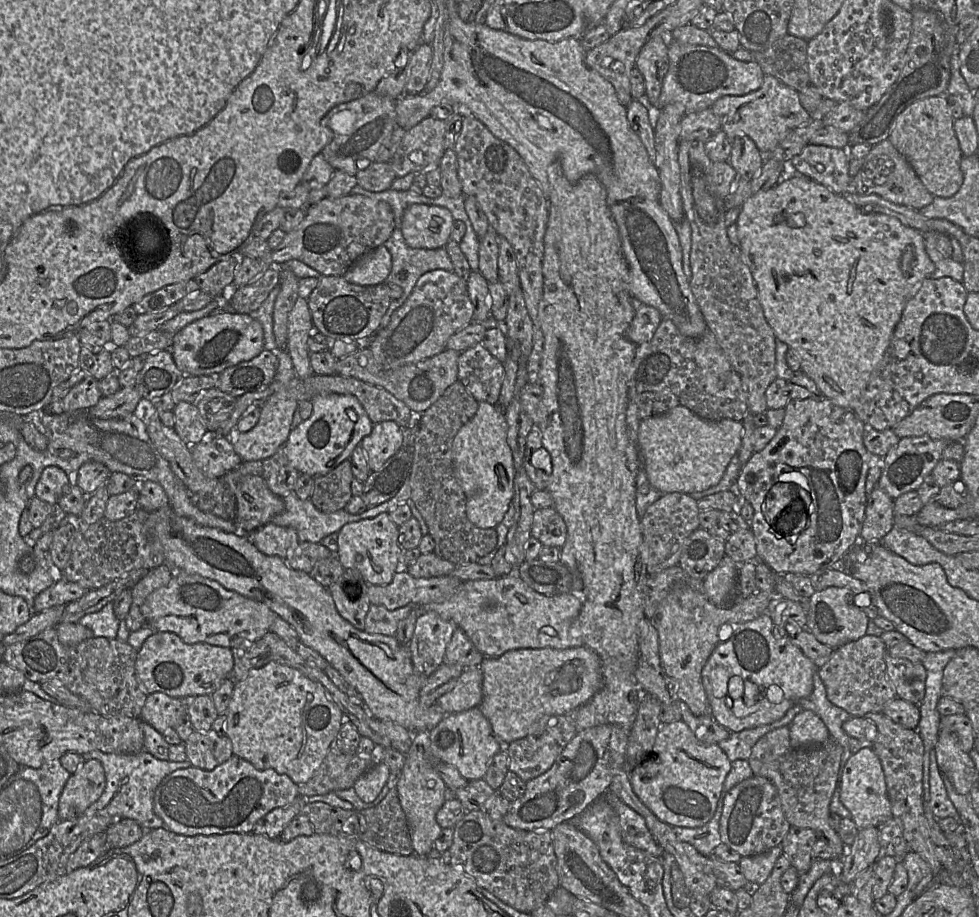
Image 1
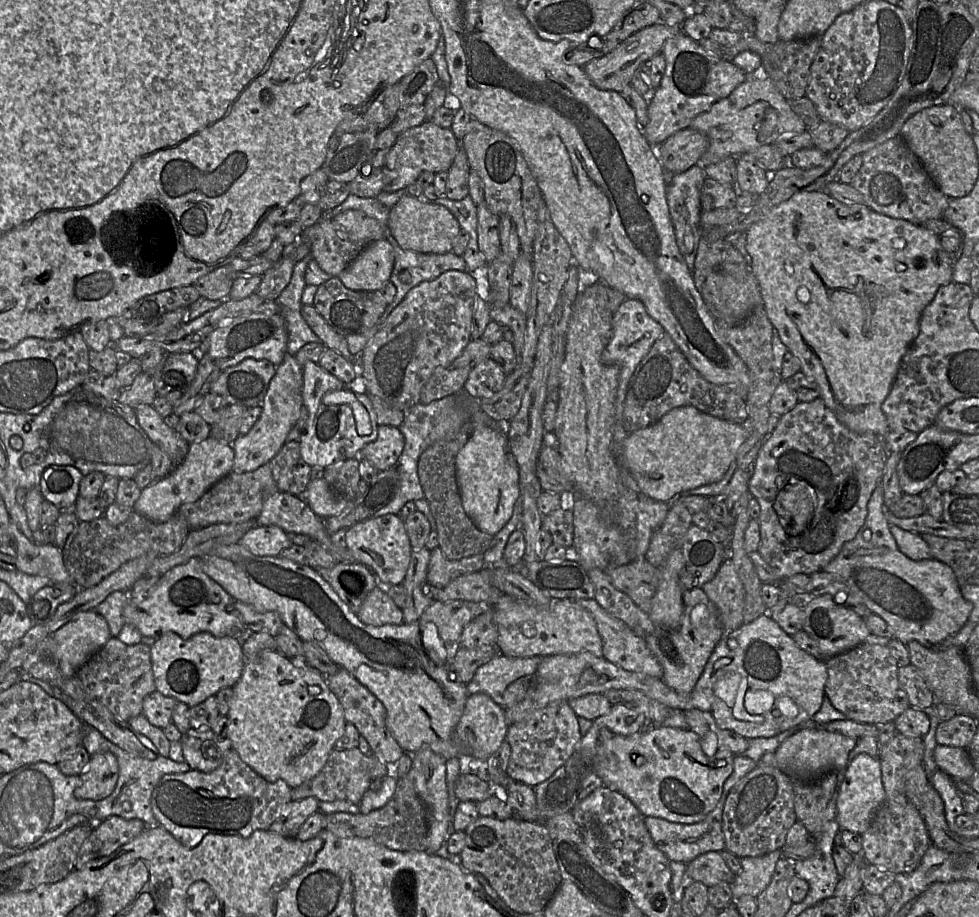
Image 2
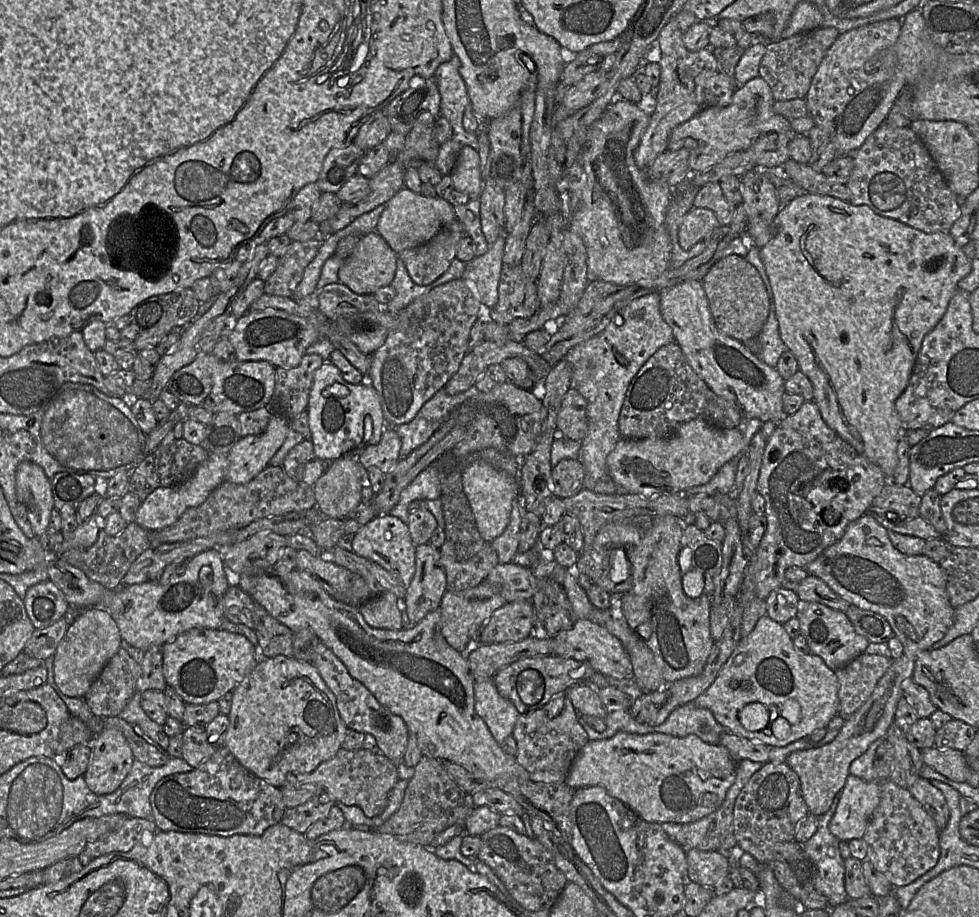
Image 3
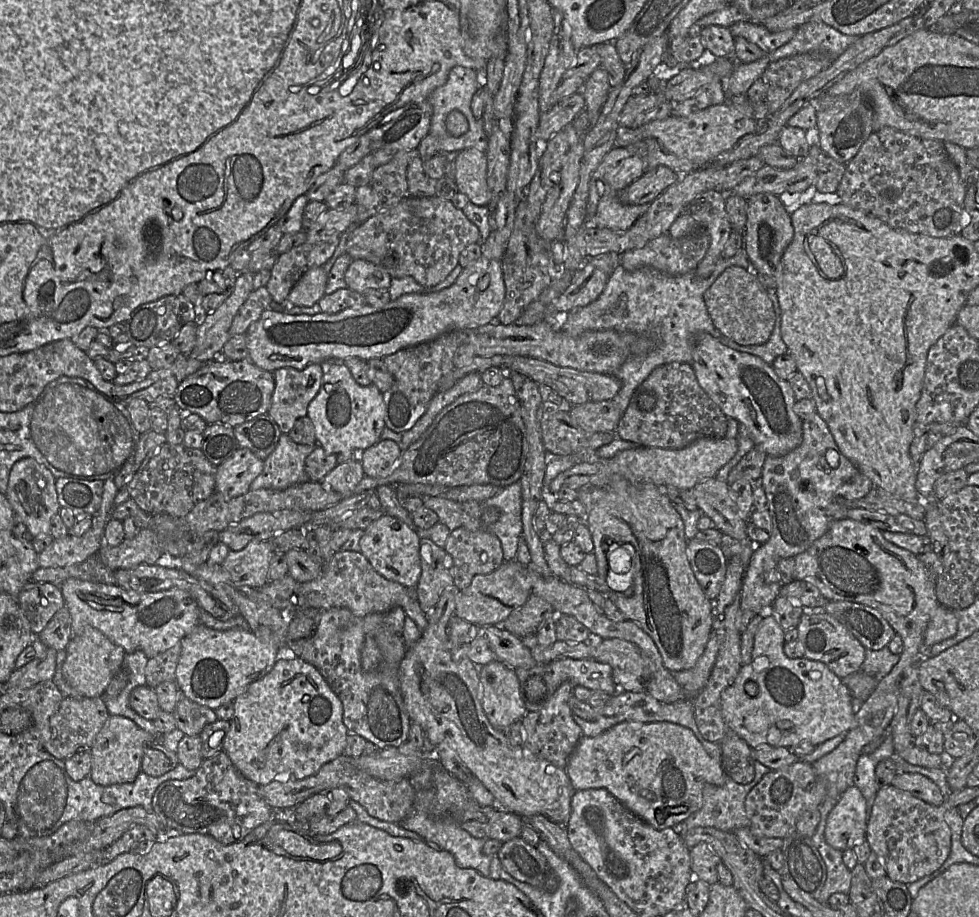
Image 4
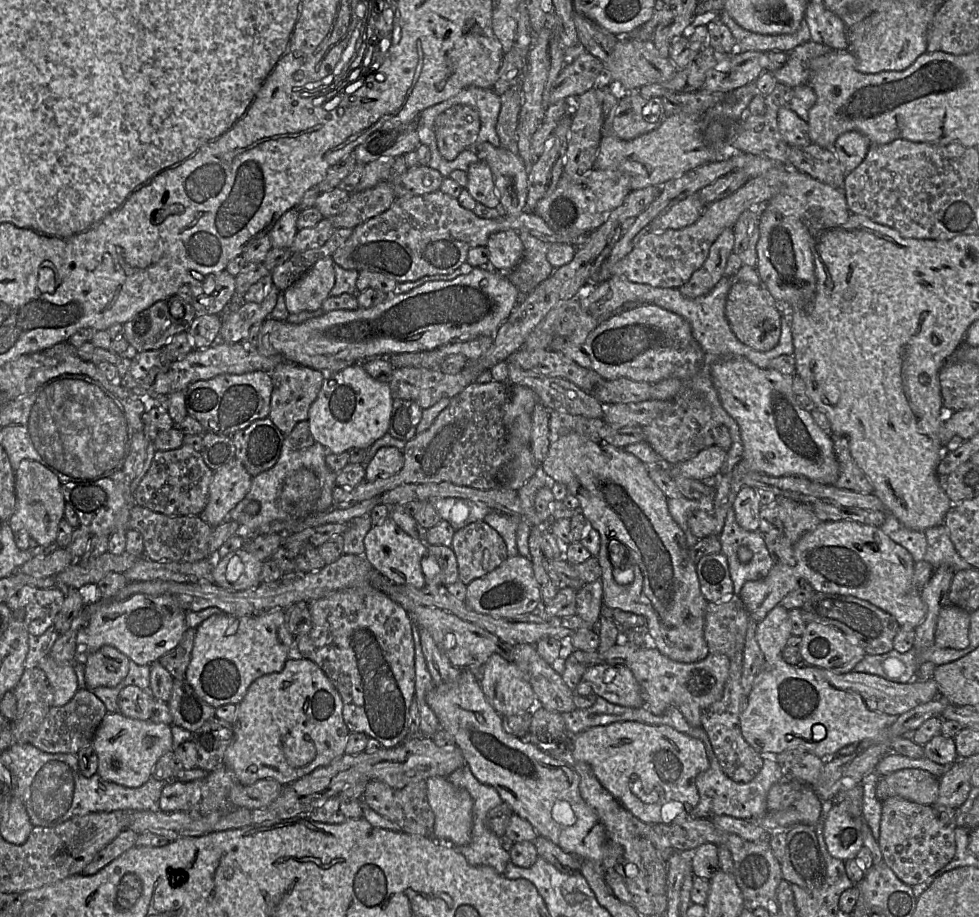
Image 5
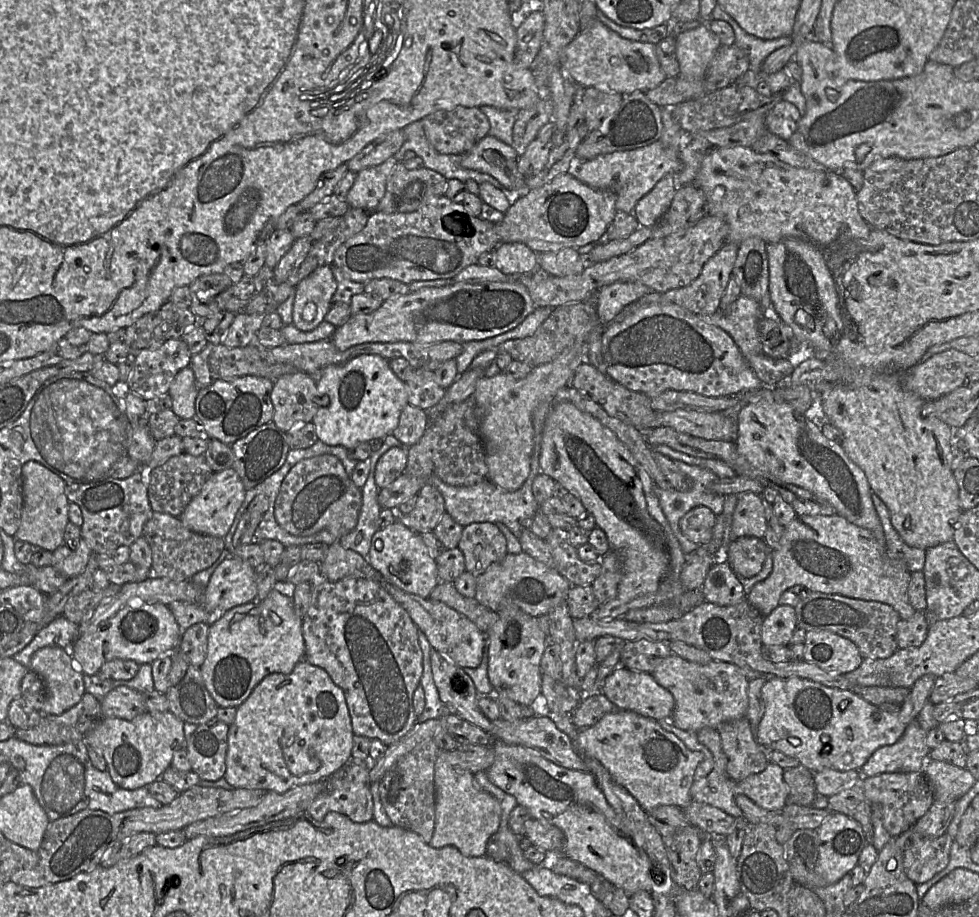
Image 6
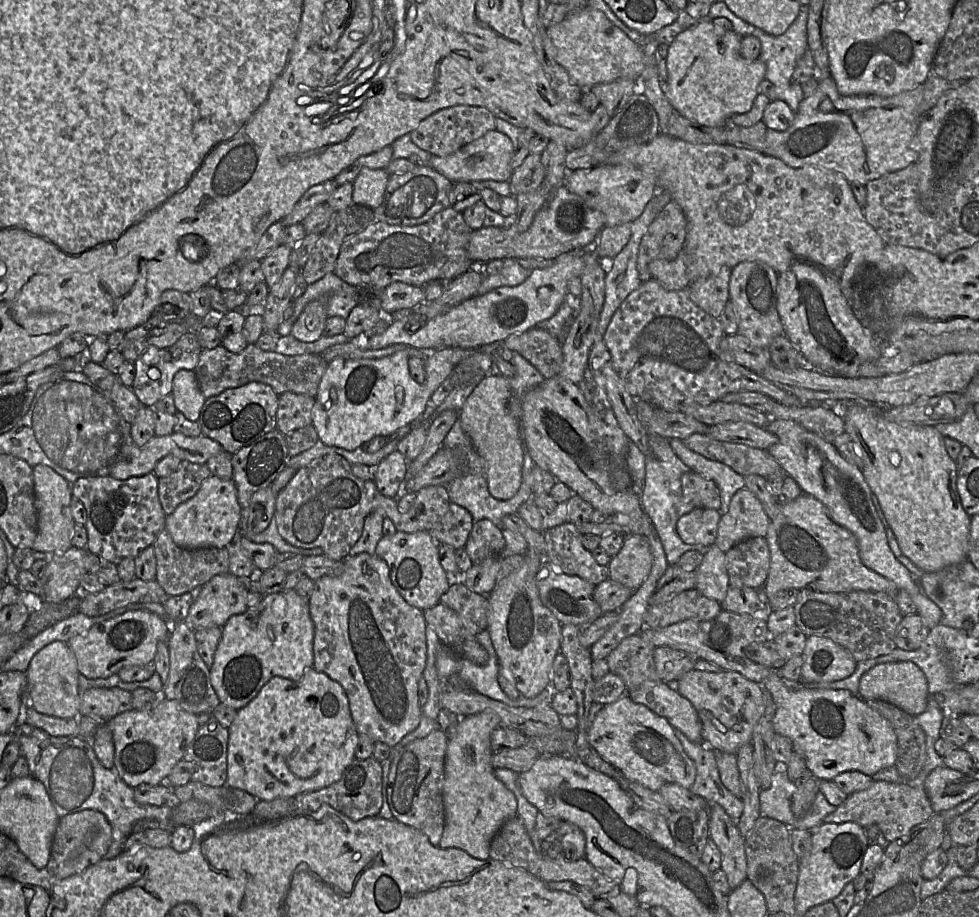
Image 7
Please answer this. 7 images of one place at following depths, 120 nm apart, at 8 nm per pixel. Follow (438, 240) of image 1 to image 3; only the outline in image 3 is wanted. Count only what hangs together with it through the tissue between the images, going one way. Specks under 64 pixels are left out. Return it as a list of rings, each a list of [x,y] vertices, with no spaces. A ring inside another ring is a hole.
[[[403,187],[385,204],[375,231],[398,254],[427,243],[442,228],[456,220],[453,206],[447,200],[438,196],[426,197]]]

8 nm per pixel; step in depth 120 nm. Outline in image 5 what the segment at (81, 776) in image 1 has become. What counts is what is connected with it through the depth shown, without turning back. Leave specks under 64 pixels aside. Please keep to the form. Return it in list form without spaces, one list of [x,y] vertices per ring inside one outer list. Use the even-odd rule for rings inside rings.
[[[108,712],[102,719],[92,740],[98,756],[97,774],[102,779],[125,787],[137,788],[145,784],[159,758],[173,751],[171,725],[149,720],[129,718],[120,712]]]

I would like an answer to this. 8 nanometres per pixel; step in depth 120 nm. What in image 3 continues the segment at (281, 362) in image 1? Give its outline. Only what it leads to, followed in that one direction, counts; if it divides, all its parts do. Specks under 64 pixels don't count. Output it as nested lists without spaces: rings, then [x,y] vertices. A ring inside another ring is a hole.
[[[272,411],[266,430],[260,435],[241,437],[228,453],[229,465],[225,480],[245,484],[269,465],[270,459],[283,444],[291,421]]]

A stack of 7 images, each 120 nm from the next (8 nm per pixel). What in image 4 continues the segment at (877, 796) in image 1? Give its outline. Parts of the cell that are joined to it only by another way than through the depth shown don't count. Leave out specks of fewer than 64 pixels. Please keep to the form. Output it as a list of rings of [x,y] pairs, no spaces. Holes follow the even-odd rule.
[[[852,785],[838,799],[828,815],[825,839],[835,849],[845,851],[865,840],[867,804],[861,791]]]

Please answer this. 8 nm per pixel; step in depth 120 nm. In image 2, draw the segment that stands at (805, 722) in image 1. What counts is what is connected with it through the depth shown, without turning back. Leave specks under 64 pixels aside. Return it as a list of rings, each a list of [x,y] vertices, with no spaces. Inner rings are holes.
[[[824,727],[800,729],[786,738],[776,750],[778,768],[791,779],[811,780],[827,771],[838,771],[848,766],[849,753],[858,739],[828,732]]]

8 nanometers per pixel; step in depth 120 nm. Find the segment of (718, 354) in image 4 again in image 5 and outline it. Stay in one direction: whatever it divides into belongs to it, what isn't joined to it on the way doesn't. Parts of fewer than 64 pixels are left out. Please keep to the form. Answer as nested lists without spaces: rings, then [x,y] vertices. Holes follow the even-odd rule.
[[[732,357],[715,362],[711,366],[711,379],[724,410],[736,421],[740,428],[743,444],[742,459],[729,473],[719,473],[714,488],[715,519],[713,535],[720,536],[729,509],[728,496],[735,474],[744,477],[749,472],[763,473],[772,477],[802,476],[823,485],[834,485],[839,474],[839,466],[834,453],[833,441],[829,433],[821,430],[809,412],[795,400],[792,381],[795,375],[784,375],[775,369],[759,368],[743,357]]]

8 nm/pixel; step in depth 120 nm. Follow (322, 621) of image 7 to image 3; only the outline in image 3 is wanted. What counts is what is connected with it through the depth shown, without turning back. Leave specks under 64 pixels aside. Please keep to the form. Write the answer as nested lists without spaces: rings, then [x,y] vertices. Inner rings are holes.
[[[321,641],[315,646],[311,664],[315,666],[323,681],[333,693],[337,709],[348,729],[372,735],[381,753],[396,766],[402,762],[409,731],[403,719],[382,706],[373,694],[348,672],[343,662]]]

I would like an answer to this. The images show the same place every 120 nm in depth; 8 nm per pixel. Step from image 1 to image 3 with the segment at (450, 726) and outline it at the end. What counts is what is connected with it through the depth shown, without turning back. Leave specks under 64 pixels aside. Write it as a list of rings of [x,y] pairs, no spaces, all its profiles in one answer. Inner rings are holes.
[[[493,679],[475,683],[475,711],[484,720],[492,736],[500,745],[512,734],[520,716],[515,705],[497,690]]]

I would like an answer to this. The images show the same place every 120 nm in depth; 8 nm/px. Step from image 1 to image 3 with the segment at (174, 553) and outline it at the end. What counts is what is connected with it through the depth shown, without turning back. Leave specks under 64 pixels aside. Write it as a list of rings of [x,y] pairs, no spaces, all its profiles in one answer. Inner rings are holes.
[[[270,569],[257,574],[243,574],[240,575],[238,587],[294,633],[303,629],[311,630],[343,662],[354,679],[361,682],[382,706],[403,719],[409,734],[416,736],[424,756],[454,762],[478,777],[488,780],[501,776],[530,780],[527,770],[517,762],[515,756],[503,751],[484,720],[476,713],[474,693],[476,681],[466,654],[452,648],[443,637],[439,608],[429,612],[410,629],[379,629],[367,624],[359,607],[336,600],[311,574],[298,569],[288,573]]]

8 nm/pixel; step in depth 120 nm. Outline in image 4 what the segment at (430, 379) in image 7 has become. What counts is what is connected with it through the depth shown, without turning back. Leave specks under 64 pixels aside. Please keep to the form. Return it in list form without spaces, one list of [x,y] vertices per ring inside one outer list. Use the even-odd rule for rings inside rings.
[[[342,362],[332,363],[323,373],[320,389],[308,406],[307,416],[313,423],[316,442],[327,454],[364,451],[380,440],[386,427],[383,393],[373,383],[359,385]]]

